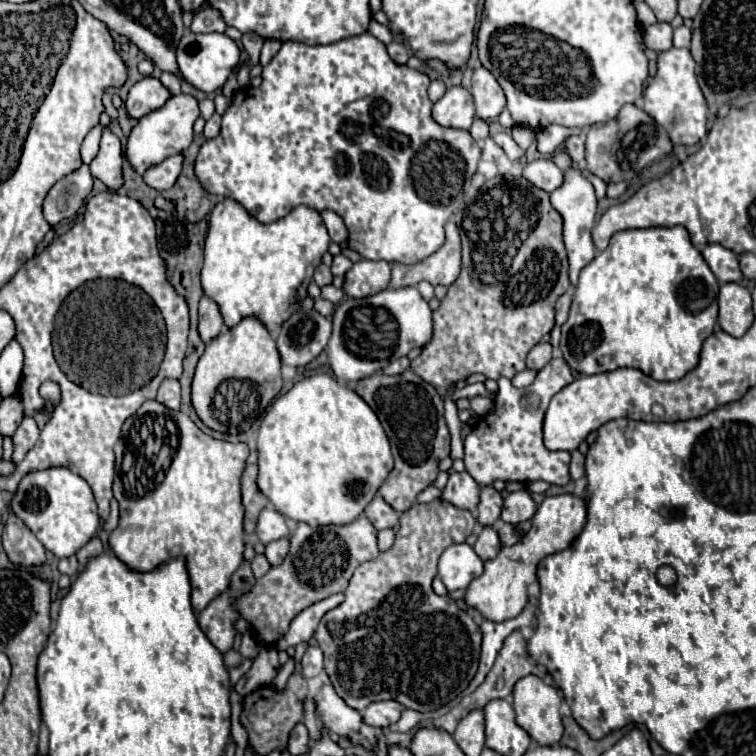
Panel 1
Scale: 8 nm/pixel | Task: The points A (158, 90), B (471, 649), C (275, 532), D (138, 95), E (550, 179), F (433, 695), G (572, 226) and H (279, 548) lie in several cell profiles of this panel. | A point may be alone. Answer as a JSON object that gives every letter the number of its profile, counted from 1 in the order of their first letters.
{"A":1,"B":2,"C":3,"D":1,"E":4,"F":2,"G":5,"H":6}

